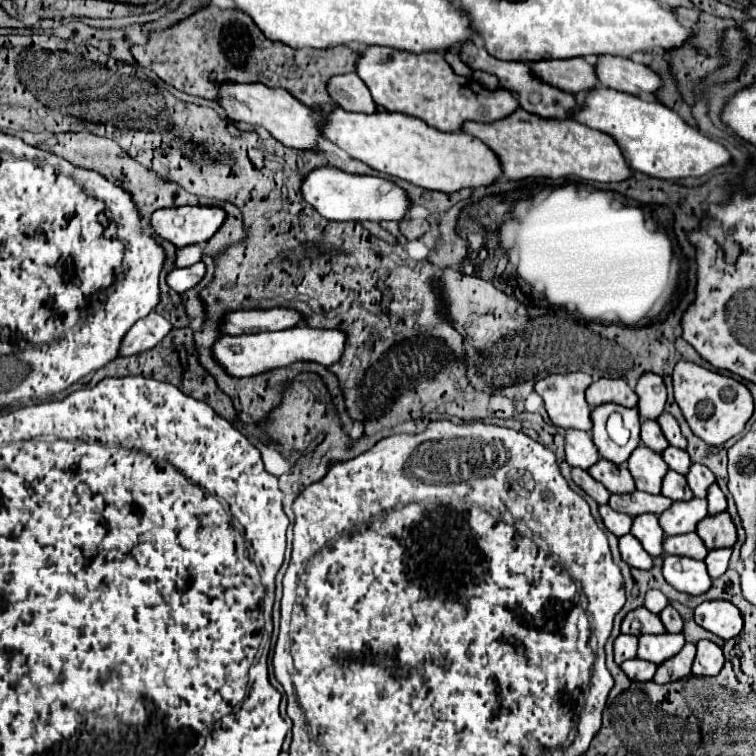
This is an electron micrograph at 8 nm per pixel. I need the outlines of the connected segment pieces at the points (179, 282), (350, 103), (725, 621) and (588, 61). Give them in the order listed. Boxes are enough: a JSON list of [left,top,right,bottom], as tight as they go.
[[167,263,205,293],[327,73,377,113],[695,601,743,639],[531,57,597,93]]

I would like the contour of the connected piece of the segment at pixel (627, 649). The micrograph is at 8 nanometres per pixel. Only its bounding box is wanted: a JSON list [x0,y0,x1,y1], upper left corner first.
[613,633,637,665]

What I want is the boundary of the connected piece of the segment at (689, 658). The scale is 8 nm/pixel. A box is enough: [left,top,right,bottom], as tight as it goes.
[653,643,695,683]

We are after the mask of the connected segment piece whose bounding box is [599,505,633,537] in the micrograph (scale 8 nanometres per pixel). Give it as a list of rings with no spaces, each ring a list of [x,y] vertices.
[[[599,505],[599,513],[601,513],[601,519],[603,519],[605,527],[607,527],[613,535],[621,537],[621,535],[629,533],[629,525],[633,523],[633,517],[629,517],[627,513],[617,513],[617,511],[613,511],[609,505]]]

